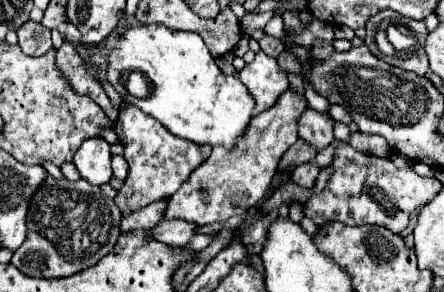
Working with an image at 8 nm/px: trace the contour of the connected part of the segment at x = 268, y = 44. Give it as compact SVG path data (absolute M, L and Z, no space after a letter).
M263 36L259 40L259 44L261 44L261 50L265 50L265 54L269 54L273 58L277 58L281 52L285 52L285 46L281 44L281 40L273 38L273 36Z

